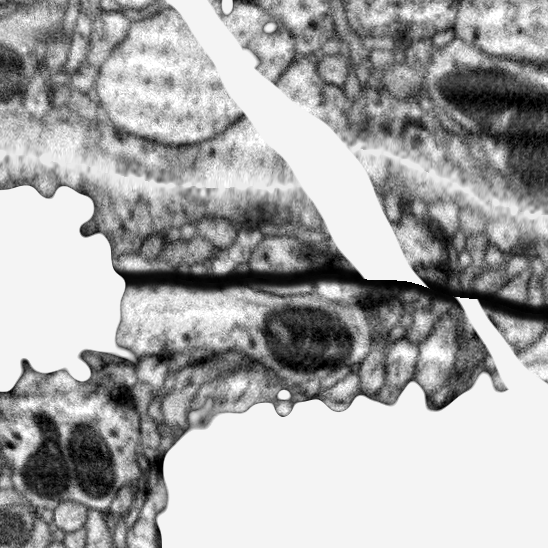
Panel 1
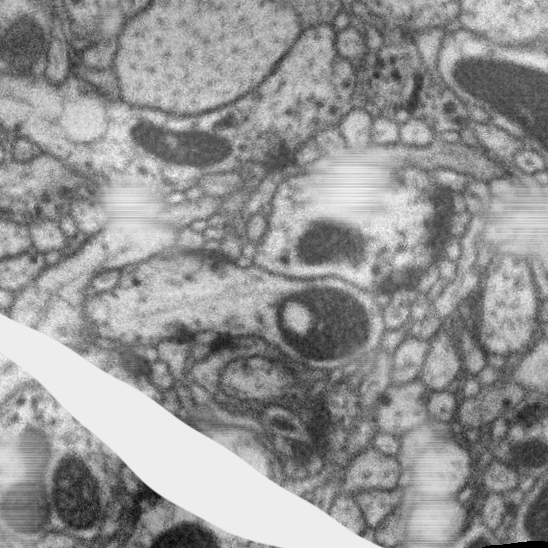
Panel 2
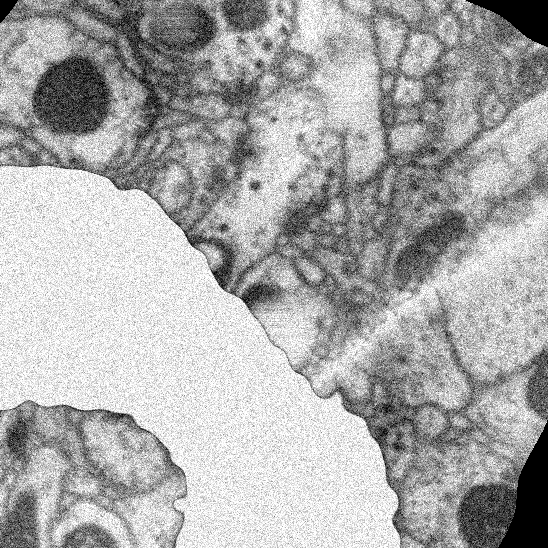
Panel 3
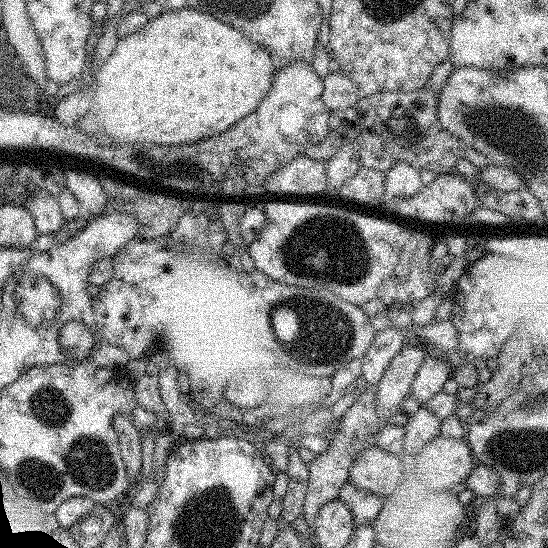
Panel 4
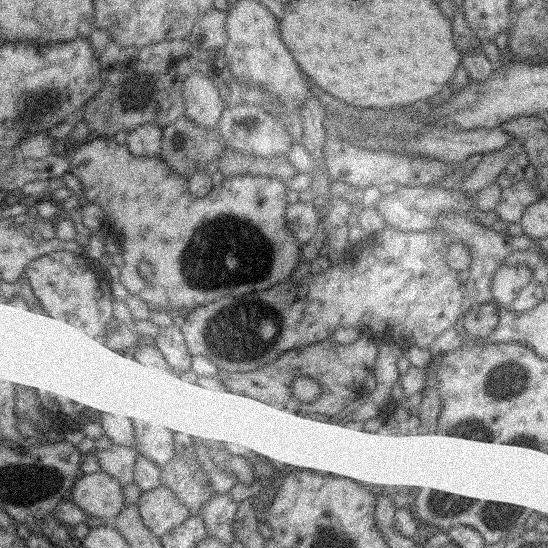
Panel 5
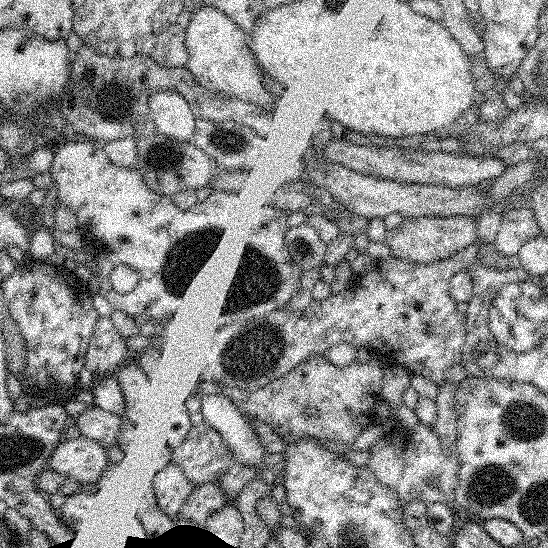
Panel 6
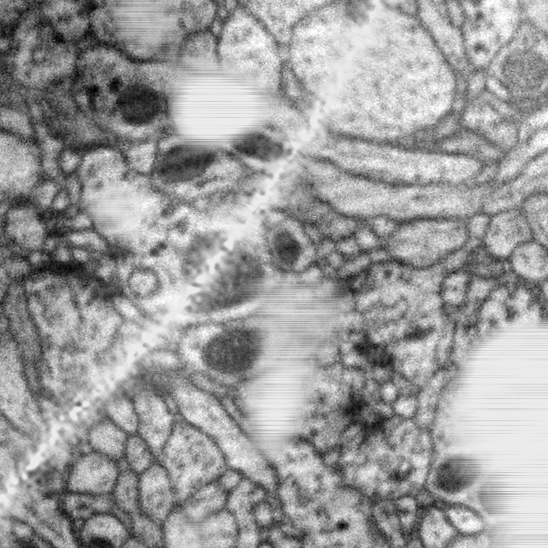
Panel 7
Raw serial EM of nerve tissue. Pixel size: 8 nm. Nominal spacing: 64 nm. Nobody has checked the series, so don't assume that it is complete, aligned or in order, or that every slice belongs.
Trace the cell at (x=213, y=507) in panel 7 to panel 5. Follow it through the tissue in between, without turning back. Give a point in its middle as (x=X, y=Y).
(x=181, y=541)

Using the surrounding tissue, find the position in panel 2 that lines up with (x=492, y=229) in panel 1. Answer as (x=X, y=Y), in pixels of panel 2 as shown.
(x=493, y=187)

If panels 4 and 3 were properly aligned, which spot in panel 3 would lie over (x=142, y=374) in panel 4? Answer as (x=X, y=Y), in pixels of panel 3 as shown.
(x=230, y=106)

